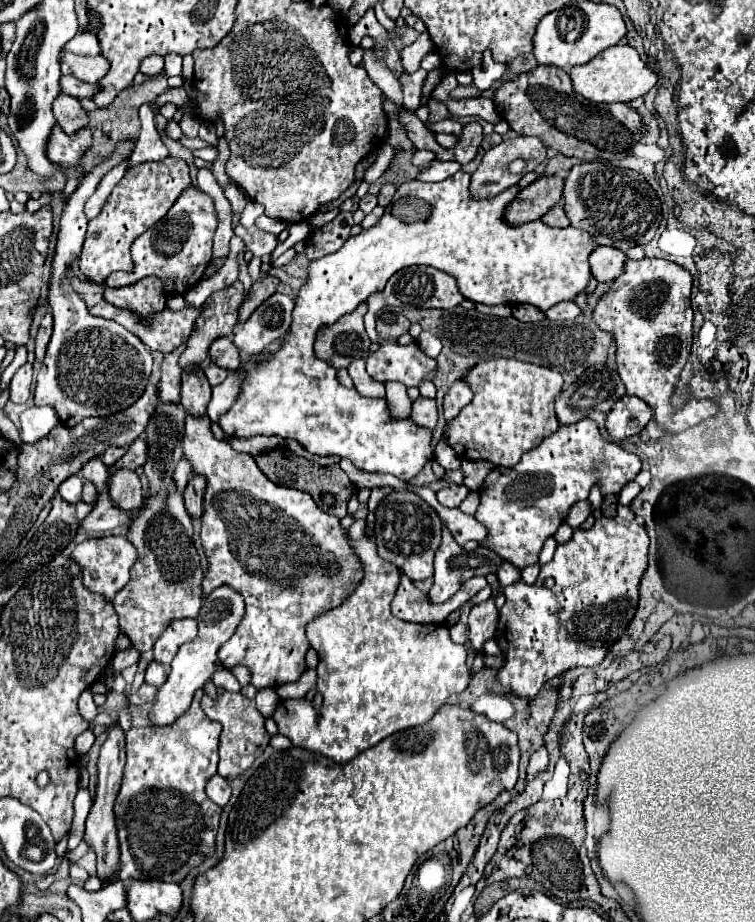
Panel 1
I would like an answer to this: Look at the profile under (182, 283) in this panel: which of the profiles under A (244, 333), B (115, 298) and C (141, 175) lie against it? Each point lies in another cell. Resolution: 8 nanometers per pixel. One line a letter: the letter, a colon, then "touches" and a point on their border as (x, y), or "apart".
A: apart
B: touches (140, 279)
C: touches (142, 233)

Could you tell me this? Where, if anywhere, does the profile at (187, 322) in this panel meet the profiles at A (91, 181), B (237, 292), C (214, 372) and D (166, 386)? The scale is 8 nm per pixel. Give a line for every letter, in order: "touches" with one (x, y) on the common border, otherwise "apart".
A: touches (123, 326)
B: touches (194, 325)
C: apart
D: touches (173, 349)

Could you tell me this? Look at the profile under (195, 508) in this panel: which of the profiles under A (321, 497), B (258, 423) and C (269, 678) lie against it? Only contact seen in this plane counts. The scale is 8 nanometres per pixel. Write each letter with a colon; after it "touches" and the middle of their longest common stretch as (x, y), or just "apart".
A: apart
B: apart
C: touches (204, 490)

